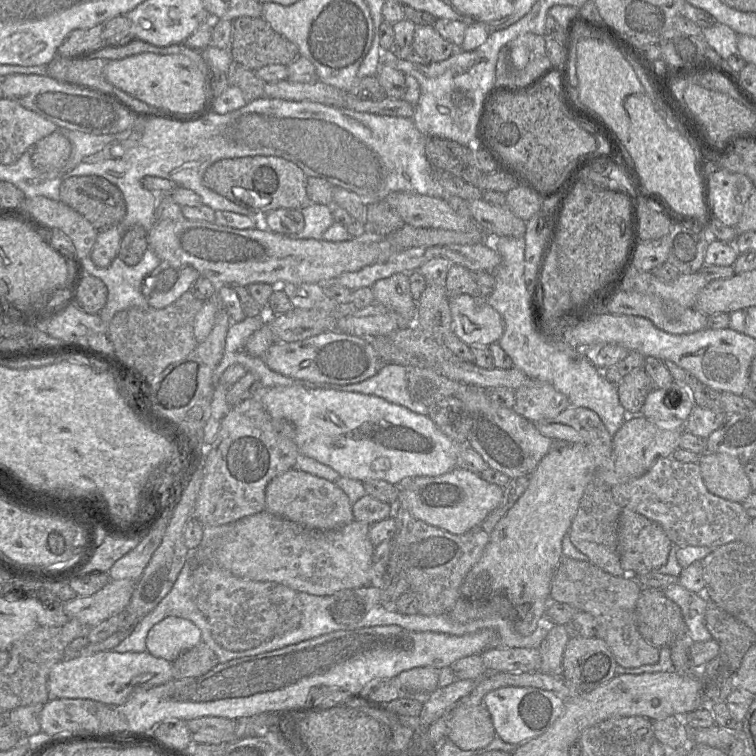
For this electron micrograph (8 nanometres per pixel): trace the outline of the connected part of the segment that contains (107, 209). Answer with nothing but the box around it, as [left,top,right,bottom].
[60,176,126,231]

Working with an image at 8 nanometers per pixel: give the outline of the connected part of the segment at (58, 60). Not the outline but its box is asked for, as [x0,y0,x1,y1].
[47,56,119,92]

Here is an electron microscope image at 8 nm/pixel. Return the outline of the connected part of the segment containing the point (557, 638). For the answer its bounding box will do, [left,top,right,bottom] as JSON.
[539,625,570,676]

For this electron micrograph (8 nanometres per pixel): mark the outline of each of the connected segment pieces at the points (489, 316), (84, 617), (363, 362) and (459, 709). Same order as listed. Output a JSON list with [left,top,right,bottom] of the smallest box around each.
[[449,294,504,347],[63,580,138,627],[261,332,383,385],[446,705,496,750]]

